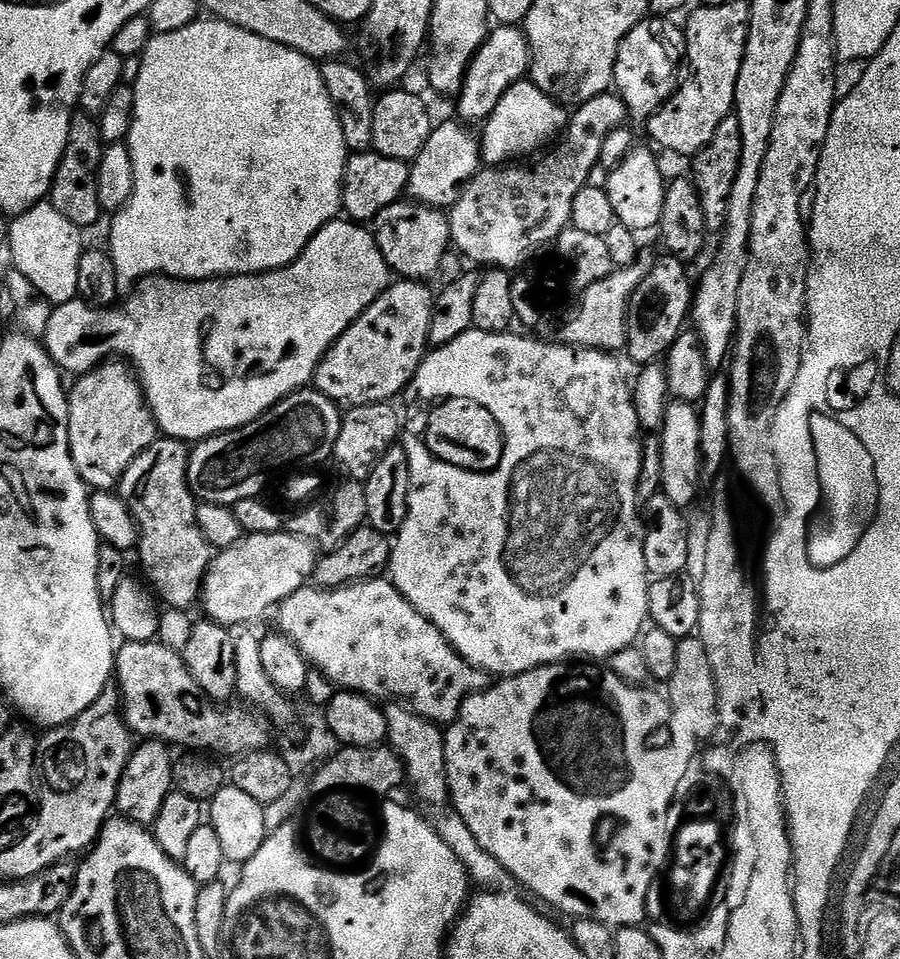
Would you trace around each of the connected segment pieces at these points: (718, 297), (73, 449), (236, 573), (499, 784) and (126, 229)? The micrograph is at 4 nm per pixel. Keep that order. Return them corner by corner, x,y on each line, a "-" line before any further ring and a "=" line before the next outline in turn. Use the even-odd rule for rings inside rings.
730,210
726,214
724,230
719,237
720,249
712,260
712,265
700,276
700,284
695,285
690,309
691,327
700,335
700,341
706,354
709,369
720,370
725,367
730,353
733,351
736,334
736,315
742,304
740,295
745,291
742,278
746,274
748,265
748,239
752,229
752,213
-
725,359
725,362
724,362
=
105,362
83,373
68,392
68,425
70,426
70,454
78,474
92,490
112,490
119,485
130,462
157,440
158,429
152,411
144,397
144,389
135,371
124,362
=
281,530
274,534
245,535
233,548
217,551
204,575
203,615
216,624
248,626
263,612
271,613
282,601
290,598
290,594
313,579
318,556
312,553
312,548
313,545
304,538
=
588,662
547,664
517,676
497,679
484,692
468,696
462,702
455,720
447,725
444,732
450,804
471,834
474,834
478,845
502,864
517,885
525,884
550,907
565,912
571,918
597,920
613,930
644,924
644,915
648,912
648,895
652,892
652,884
654,888
657,883
661,868
668,863
668,852
674,839
667,807
675,803
676,794
687,781
698,756
698,737
692,733
690,726
676,720
672,705
661,693
659,696
646,689
644,686
629,684
604,666
593,666
=
197,18
190,26
182,30
174,30
170,34
156,34
149,40
148,45
144,47
142,55
139,57
140,69
138,78
134,85
136,97
134,98
134,118
130,126
130,134
126,141
132,161
134,162
134,190
132,198
111,217
112,229
108,232
108,244
106,251
114,262
114,270
120,274
121,281
139,282
145,276
173,276
176,280
210,280
222,276
254,276
258,272
277,272
280,268
294,263
302,254
302,250
318,234
320,228
325,228
331,220
337,219
342,212
342,185
344,182
344,167
348,165
349,151
346,142
342,138
342,126
338,122
338,114
326,86
322,82
322,74
317,61
311,60
301,52
296,52
292,48
287,48
281,44
270,42
258,34
250,34
250,30
242,30
238,26
228,24
224,20
215,18

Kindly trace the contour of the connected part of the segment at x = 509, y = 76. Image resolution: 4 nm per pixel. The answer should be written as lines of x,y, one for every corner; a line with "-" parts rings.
493,27
485,38
484,44
477,50
476,57
468,64
464,81
454,100
457,112
455,115
464,122
488,120
490,114
498,110
498,102
502,102
506,90
510,90
510,86
514,86
529,75
531,62
530,46
528,39
524,37
523,27

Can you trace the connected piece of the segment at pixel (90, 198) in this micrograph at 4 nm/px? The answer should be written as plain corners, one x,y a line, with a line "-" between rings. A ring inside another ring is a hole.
77,111
70,122
70,134
62,162
54,174
50,202
54,210
62,214
62,218
70,218
70,222
74,222
74,226
81,230
94,227
102,217
98,202
98,166
102,162
105,147
97,117

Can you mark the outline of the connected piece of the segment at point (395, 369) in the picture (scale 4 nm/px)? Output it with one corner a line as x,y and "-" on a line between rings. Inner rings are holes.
403,278
389,283
387,290
337,338
331,350
324,355
324,359
316,368
315,391
330,398
341,409
347,410
367,404
382,404
391,401
393,399
391,396
398,395
403,388
407,389
430,348
428,335
434,292
431,292
428,286
427,283
419,280

